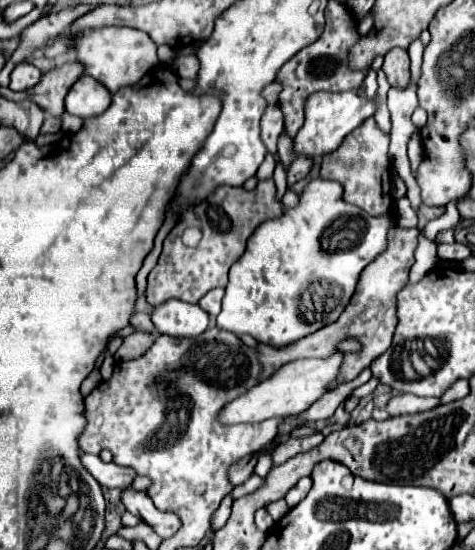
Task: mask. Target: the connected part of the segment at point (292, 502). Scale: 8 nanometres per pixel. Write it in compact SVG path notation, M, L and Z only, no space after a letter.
M302 478L302 480L298 480L298 484L296 484L294 488L288 490L288 494L286 494L286 498L284 498L286 504L288 504L290 508L294 508L294 506L308 494L310 486L312 486L312 480L310 480L310 478Z

